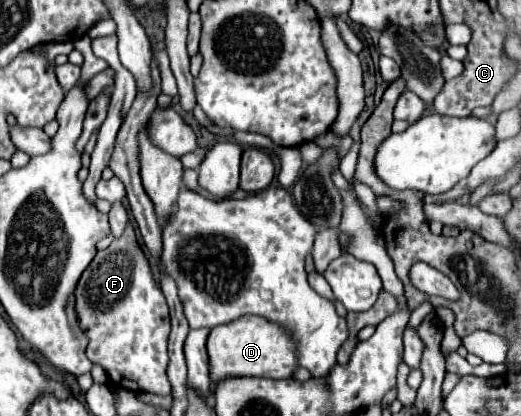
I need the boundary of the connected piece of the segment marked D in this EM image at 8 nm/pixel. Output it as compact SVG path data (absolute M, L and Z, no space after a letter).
M240 316L234 322L214 326L206 348L210 358L210 390L216 390L216 384L226 378L290 378L298 366L294 338L262 316Z

